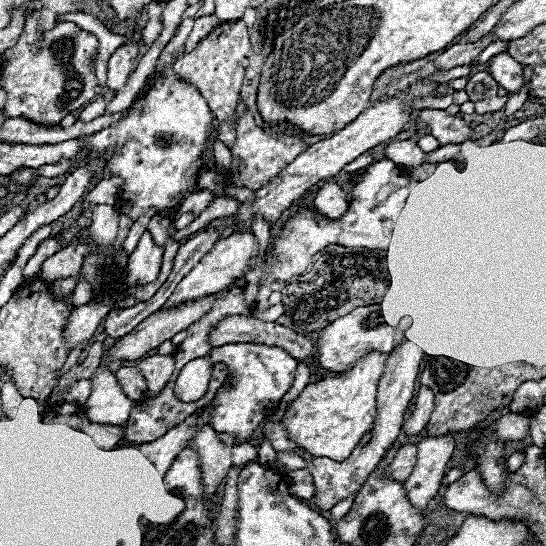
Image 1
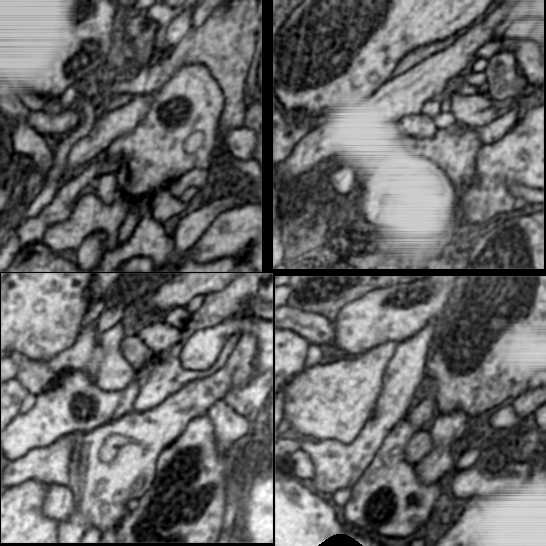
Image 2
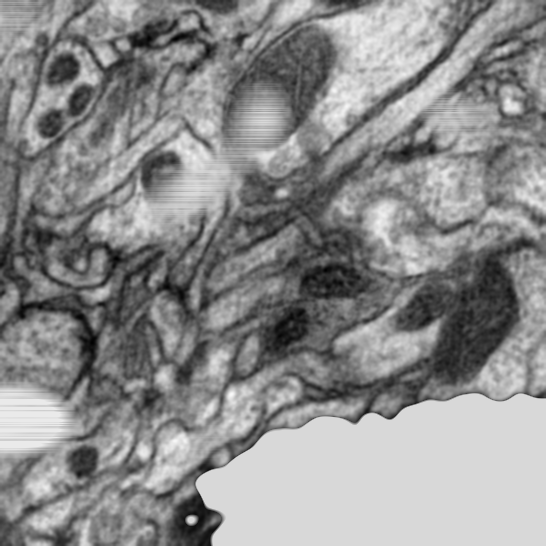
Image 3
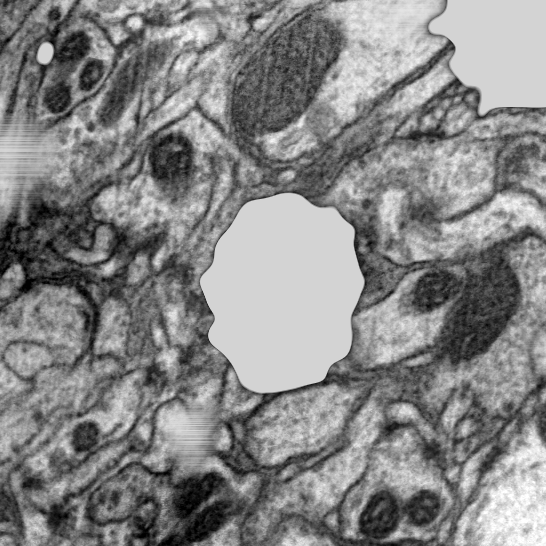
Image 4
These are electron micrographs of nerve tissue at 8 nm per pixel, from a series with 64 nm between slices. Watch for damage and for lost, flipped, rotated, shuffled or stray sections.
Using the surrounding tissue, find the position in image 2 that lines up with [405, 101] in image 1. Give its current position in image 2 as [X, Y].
[423, 79]

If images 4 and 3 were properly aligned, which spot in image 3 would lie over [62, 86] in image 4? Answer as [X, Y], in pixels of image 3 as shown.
[52, 111]

